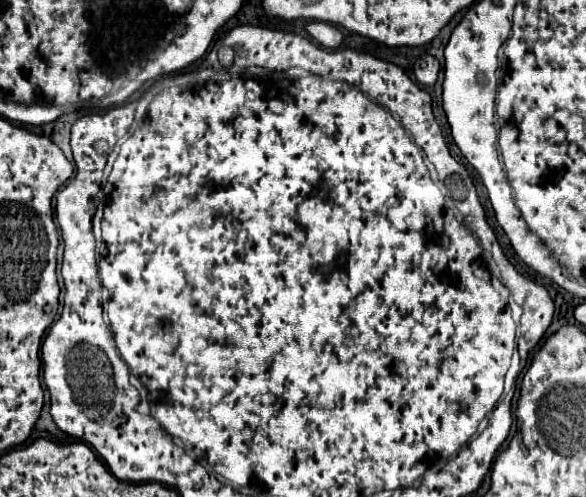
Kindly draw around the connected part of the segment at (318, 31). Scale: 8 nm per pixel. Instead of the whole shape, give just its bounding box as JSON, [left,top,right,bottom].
[307,22,345,48]

